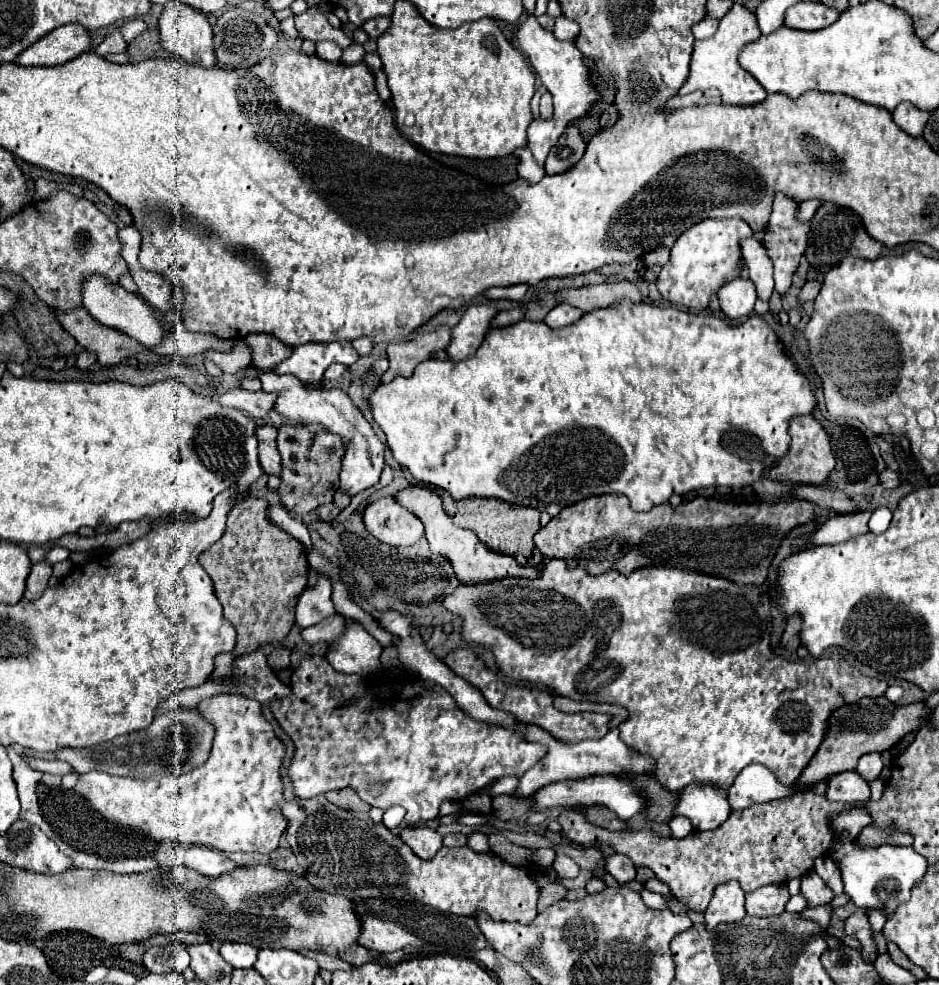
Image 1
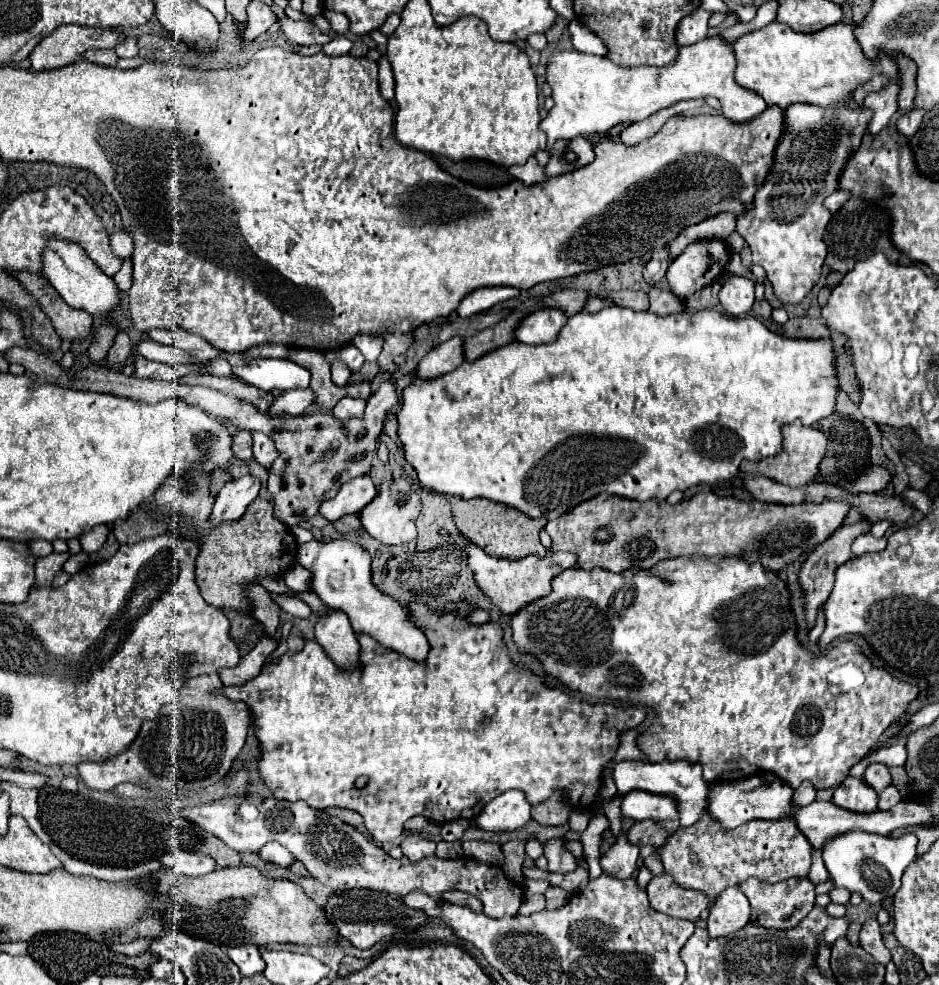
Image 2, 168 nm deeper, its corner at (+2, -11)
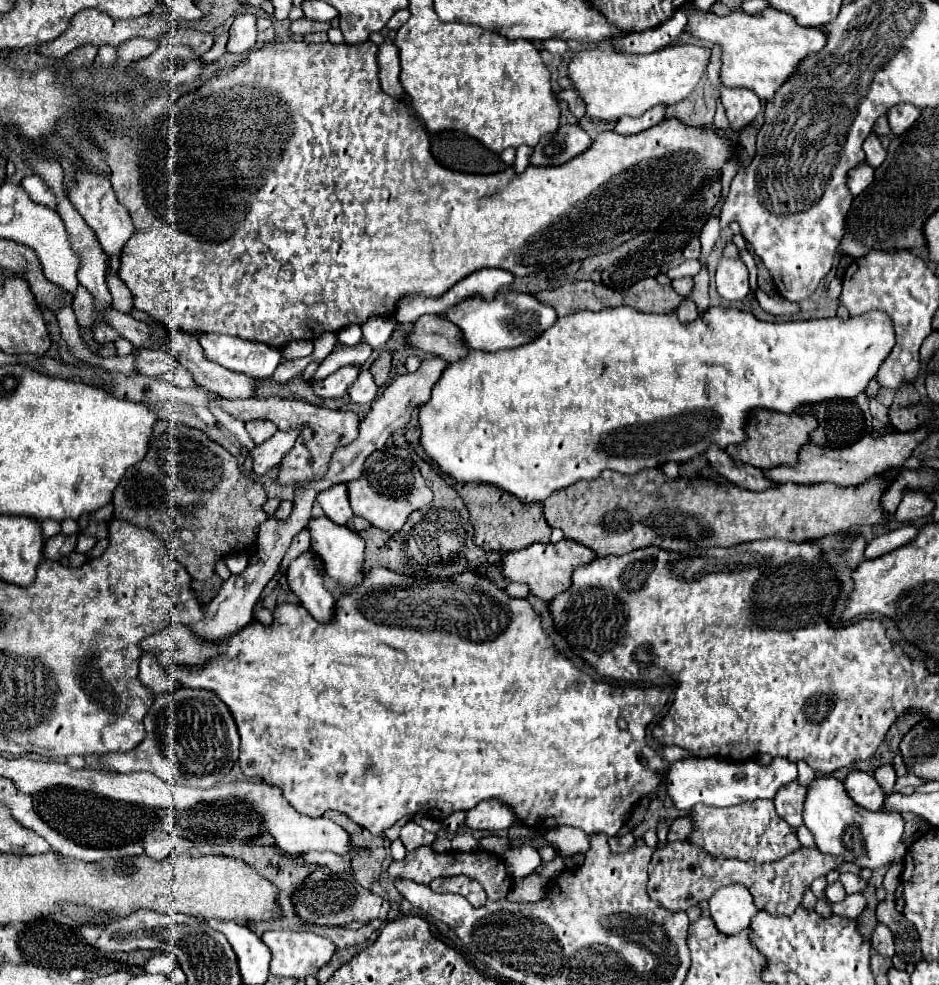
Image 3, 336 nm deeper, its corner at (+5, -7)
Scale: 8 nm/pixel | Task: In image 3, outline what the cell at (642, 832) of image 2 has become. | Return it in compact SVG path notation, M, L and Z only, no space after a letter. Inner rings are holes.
M679 816L679 818L673 820L673 824L669 828L667 842L677 842L677 840L681 842L681 840L685 840L687 832L689 832L689 820L685 820L685 816Z

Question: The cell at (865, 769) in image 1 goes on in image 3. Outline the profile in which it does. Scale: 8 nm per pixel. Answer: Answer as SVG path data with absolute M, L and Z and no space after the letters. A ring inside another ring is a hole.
M891 764L879 766L879 768L873 772L873 776L875 776L875 780L881 784L881 788L885 790L885 794L889 794L891 788L893 788L893 784L895 784L895 778L897 778L893 766L891 766Z

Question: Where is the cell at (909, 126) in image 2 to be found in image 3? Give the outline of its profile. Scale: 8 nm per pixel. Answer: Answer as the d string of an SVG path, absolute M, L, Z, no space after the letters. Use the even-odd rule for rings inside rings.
M895 104L889 110L889 126L893 134L901 134L905 132L919 116L921 116L921 108L913 106L913 104Z

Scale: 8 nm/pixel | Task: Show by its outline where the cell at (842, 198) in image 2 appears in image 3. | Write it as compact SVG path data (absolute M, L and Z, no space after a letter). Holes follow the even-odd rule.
M861 162L855 168L851 168L849 174L847 174L847 184L849 184L847 188L849 188L849 192L853 196L859 196L871 184L873 172L875 172L873 166L869 166L867 162Z

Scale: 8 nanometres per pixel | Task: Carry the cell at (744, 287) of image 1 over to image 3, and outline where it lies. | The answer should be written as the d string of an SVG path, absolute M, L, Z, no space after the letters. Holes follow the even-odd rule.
M721 258L715 282L719 296L725 300L743 300L749 294L749 272L741 260Z

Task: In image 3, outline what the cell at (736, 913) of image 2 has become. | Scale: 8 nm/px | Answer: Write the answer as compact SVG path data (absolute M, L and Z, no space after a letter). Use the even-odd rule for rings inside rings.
M741 884L719 888L717 894L709 898L711 918L721 934L733 936L751 924L751 918L757 914L749 890Z

